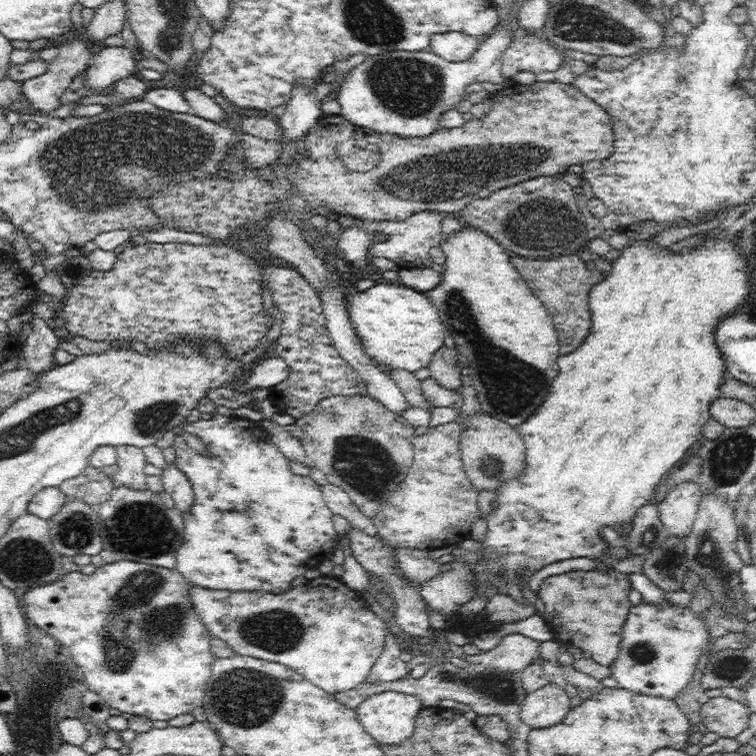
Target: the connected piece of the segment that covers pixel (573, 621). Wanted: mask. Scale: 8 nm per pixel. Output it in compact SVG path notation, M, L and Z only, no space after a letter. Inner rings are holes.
M598 569L572 570L563 574L549 576L543 580L539 591L536 593L544 602L545 613L552 617L552 629L565 639L567 645L575 645L591 654L591 658L602 666L612 666L612 662L618 658L619 648L625 620L632 608L628 599L628 592L631 590L630 579L624 573L616 569L602 571Z

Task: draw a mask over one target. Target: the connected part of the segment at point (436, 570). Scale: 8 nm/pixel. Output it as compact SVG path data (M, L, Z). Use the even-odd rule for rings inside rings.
M392 549L398 566L409 581L424 584L442 572L442 563L430 556L429 549Z

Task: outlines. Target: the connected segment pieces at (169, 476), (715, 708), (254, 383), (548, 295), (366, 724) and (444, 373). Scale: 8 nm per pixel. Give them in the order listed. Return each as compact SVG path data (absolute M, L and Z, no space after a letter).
M169 464L170 467L163 470L161 476L163 480L164 492L168 492L175 502L175 507L181 514L190 512L192 504L194 504L194 491L190 481L178 470L176 464Z
M720 695L701 705L698 715L710 731L735 738L748 726L750 710L746 705Z
M282 356L258 362L253 367L252 376L248 378L245 388L250 390L276 386L288 379L289 367Z
M515 253L511 254L511 263L518 269L518 272L524 277L524 280L528 283L532 292L543 302L543 305L546 307L548 314L553 318L553 323L555 325L555 330L557 331L557 336L560 344L559 354L568 354L572 350L576 350L582 340L586 338L588 330L590 330L590 309L588 306L589 292L592 286L597 282L600 282L605 276L606 273L601 273L595 268L588 269L588 264L579 257L579 253L573 253L572 255L560 255L553 259L542 259L536 258L532 259L531 257L521 257Z
M385 690L378 694L368 696L357 708L357 719L361 722L364 730L371 734L371 737L377 742L387 745L402 744L406 738L410 738L414 732L416 716L423 707L417 696Z
M442 346L434 354L429 369L431 378L434 378L443 388L458 391L462 386L462 374L460 365L457 362L458 350Z

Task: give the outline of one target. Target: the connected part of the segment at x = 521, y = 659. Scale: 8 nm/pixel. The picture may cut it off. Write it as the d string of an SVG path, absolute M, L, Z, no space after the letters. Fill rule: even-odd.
M512 633L504 636L495 648L478 655L464 656L464 660L479 662L488 668L520 672L538 661L539 655L540 641L524 634Z

